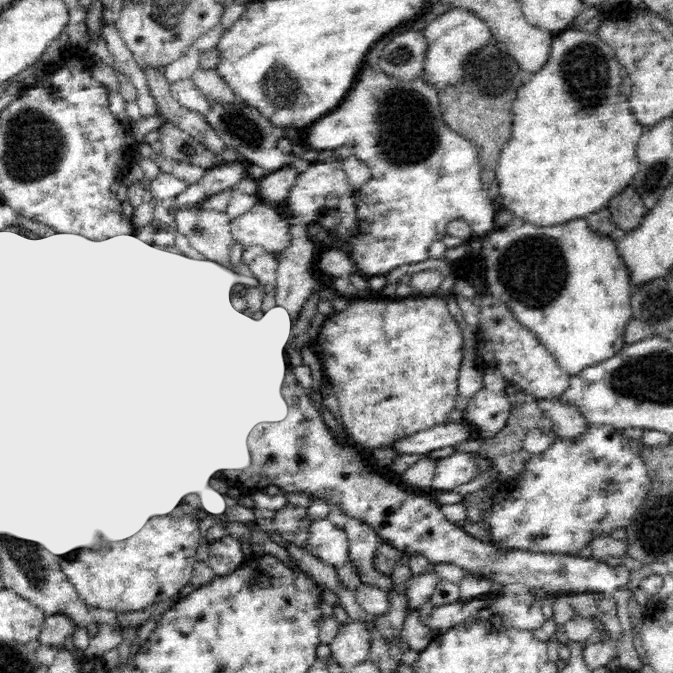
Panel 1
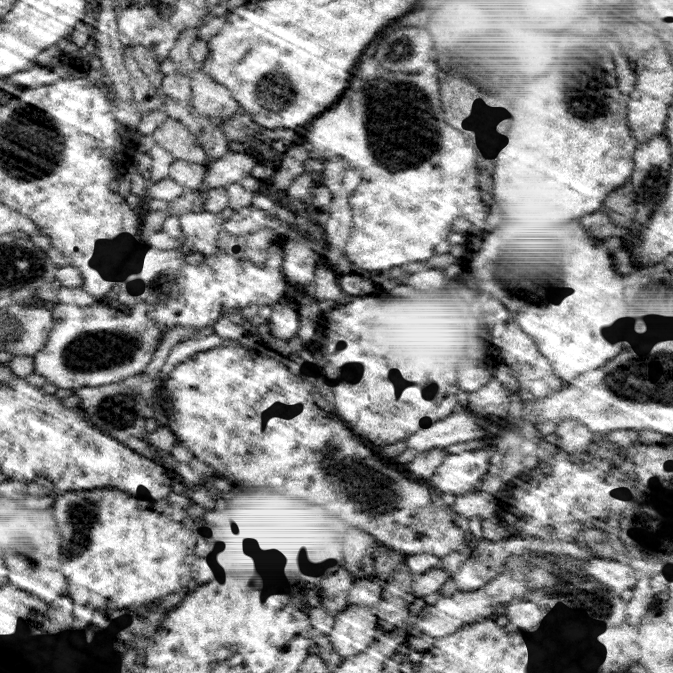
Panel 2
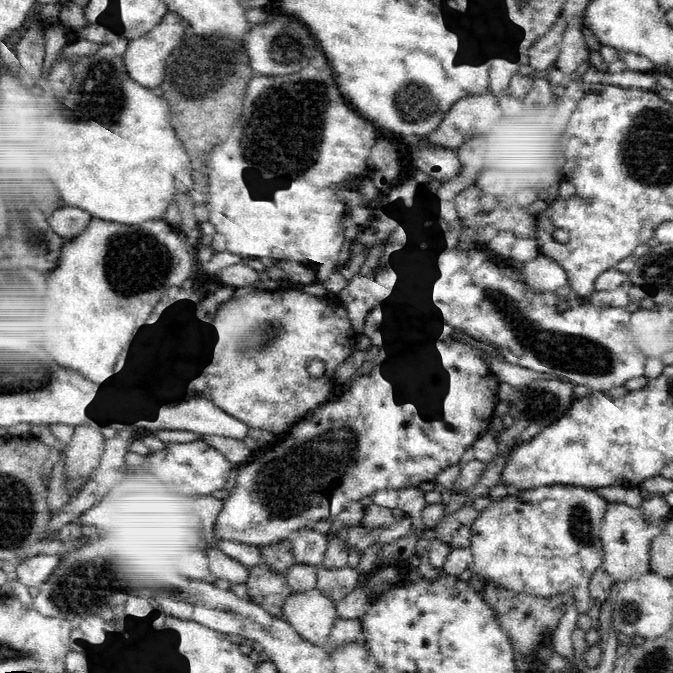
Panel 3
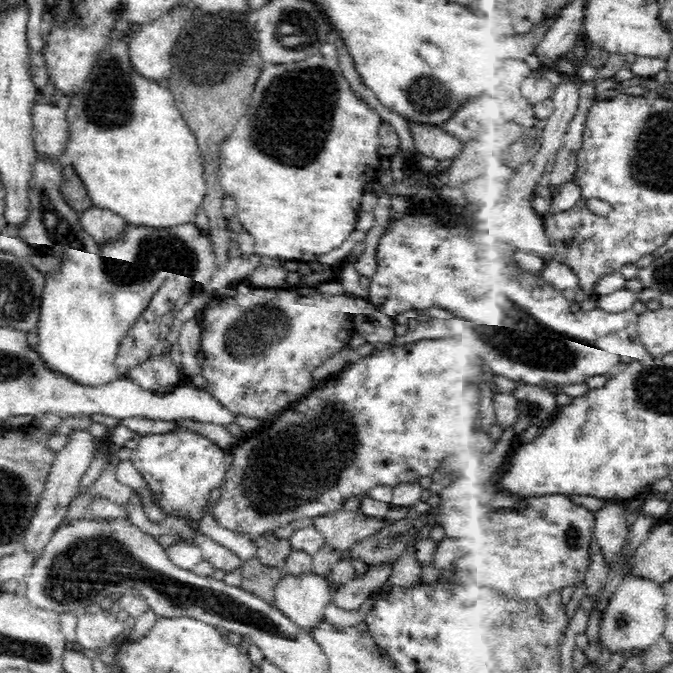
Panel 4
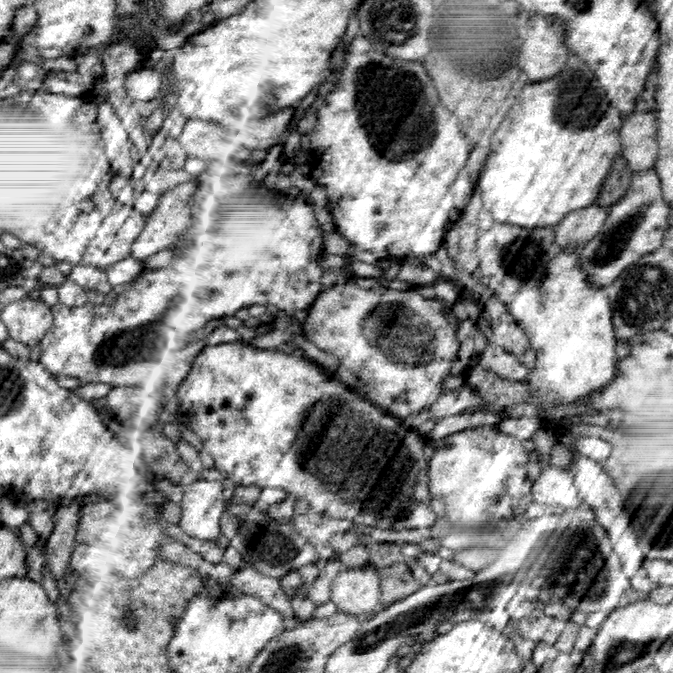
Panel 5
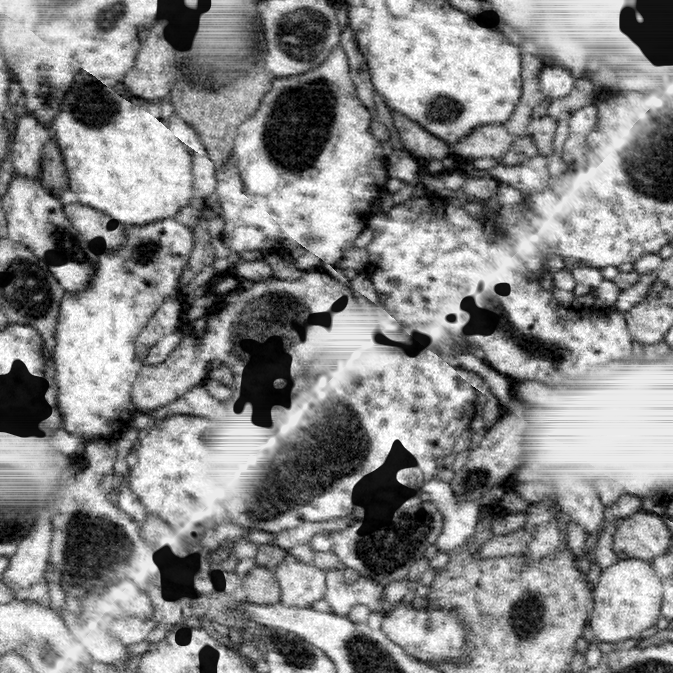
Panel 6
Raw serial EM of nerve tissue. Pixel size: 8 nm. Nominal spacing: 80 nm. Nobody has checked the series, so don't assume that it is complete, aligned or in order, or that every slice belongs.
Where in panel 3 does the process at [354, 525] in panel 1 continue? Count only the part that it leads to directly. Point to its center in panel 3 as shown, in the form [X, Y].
[308, 546]

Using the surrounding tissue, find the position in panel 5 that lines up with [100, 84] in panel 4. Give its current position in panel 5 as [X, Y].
[591, 80]

